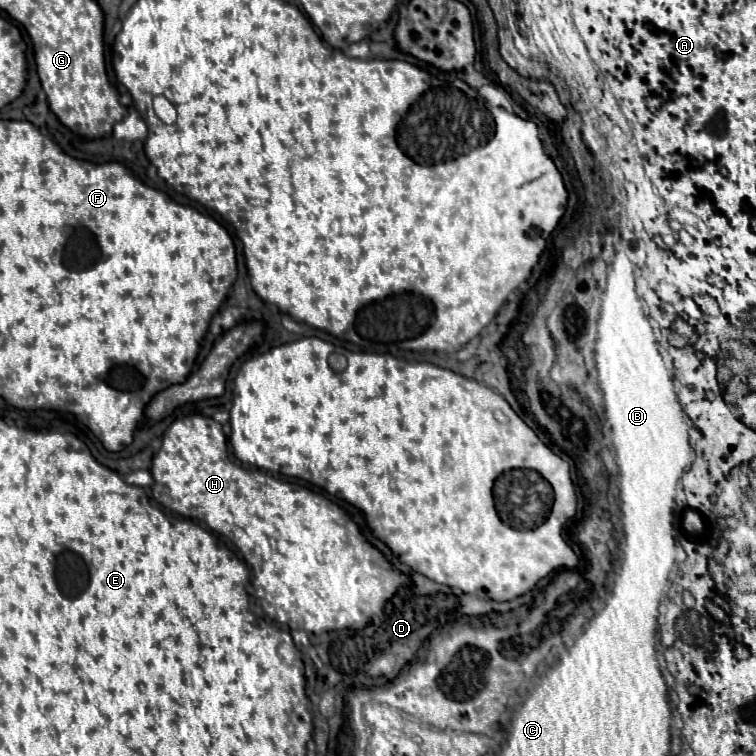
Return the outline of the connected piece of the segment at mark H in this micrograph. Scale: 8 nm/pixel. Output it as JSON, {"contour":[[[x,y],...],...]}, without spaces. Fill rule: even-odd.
{"contour":[[[186,415],[186,417],[180,417],[176,421],[172,421],[172,425],[164,431],[162,435],[162,447],[160,451],[154,455],[152,459],[152,495],[154,499],[168,507],[168,509],[174,509],[178,511],[180,515],[184,517],[190,517],[194,521],[200,521],[204,523],[210,531],[222,535],[222,537],[228,537],[242,553],[242,557],[246,559],[246,563],[250,565],[252,573],[252,585],[255,589],[254,599],[265,613],[265,615],[274,620],[281,626],[288,626],[290,629],[304,629],[304,631],[310,631],[310,633],[322,633],[322,631],[336,631],[336,629],[360,629],[364,627],[374,615],[378,615],[384,607],[384,603],[394,595],[394,591],[400,587],[400,585],[406,585],[410,583],[410,579],[406,575],[402,575],[400,571],[394,571],[394,567],[382,557],[382,553],[378,549],[374,549],[366,539],[364,535],[360,533],[358,525],[348,517],[348,513],[344,513],[336,503],[332,503],[328,497],[320,495],[320,493],[314,493],[310,491],[308,487],[298,487],[294,483],[288,483],[288,481],[280,481],[280,479],[274,479],[272,475],[264,473],[264,471],[248,471],[248,469],[242,469],[240,465],[232,463],[228,453],[226,453],[226,435],[222,431],[222,425],[210,417],[204,417],[204,415]]]}

